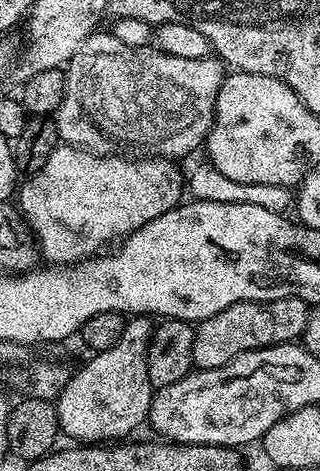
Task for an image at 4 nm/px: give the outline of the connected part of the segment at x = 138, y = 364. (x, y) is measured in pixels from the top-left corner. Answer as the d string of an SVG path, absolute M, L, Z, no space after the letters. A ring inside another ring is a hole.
M132 316L124 323L122 340L114 344L114 348L95 351L92 359L73 373L69 382L62 388L55 399L61 431L69 434L72 440L80 444L112 444L117 440L127 439L141 425L147 423L150 404L154 393L150 378L147 375L148 345L152 340L154 322L148 316Z

